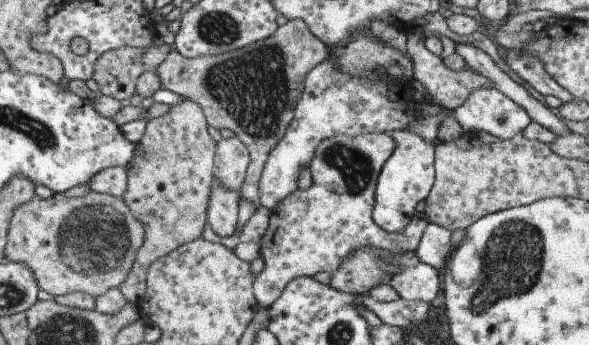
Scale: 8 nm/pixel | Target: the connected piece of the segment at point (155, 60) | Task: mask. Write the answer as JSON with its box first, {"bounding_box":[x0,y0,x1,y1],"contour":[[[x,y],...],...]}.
{"bounding_box":[92,44,174,101],"contour":[[[172,44],[151,46],[150,48],[122,47],[101,54],[93,64],[92,79],[97,84],[97,95],[108,96],[118,101],[131,98],[134,95],[139,76],[143,72],[154,70],[165,60],[165,56],[171,49],[174,49]]]}

